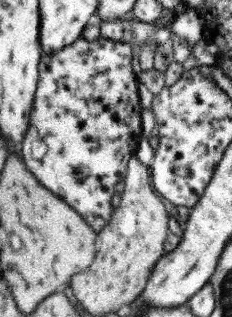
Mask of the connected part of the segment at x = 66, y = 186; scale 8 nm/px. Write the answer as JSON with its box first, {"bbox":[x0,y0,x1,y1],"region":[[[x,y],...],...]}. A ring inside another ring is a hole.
{"bbox":[19,36,144,234],"region":[[[81,36],[77,38],[75,42],[58,50],[54,55],[50,57],[42,56],[38,66],[39,78],[29,117],[29,130],[27,130],[25,136],[23,136],[23,142],[19,148],[19,156],[22,158],[27,170],[35,175],[39,184],[45,186],[47,190],[55,194],[58,198],[61,198],[64,202],[67,202],[72,209],[75,209],[76,212],[84,218],[84,221],[87,222],[97,234],[111,218],[111,213],[113,212],[113,207],[111,207],[112,196],[120,189],[121,182],[127,173],[129,160],[136,156],[138,145],[144,137],[141,123],[143,108],[141,107],[139,90],[137,89],[139,82],[138,77],[133,73],[131,58],[133,58],[133,56],[131,55],[131,45],[129,43],[114,41],[101,36],[93,41],[89,41]]]}

